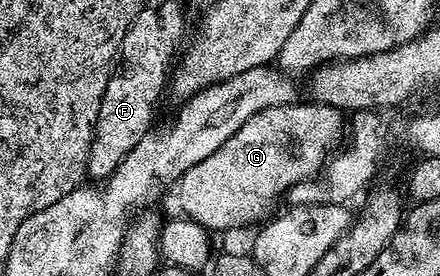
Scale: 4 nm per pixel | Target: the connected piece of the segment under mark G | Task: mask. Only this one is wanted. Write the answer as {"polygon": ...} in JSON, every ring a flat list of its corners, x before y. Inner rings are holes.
{"polygon":[[332,103,296,104,275,105,263,109,248,120,234,136,226,139,226,143,222,143,222,147,218,147,214,155,202,159,202,163,184,172,178,188,180,205,184,208,183,216,187,220,197,221,209,231,232,229,235,225,255,226,273,212,272,200,275,197,283,198,289,189,303,181,313,180,323,170,330,154,345,140,345,114]]}

